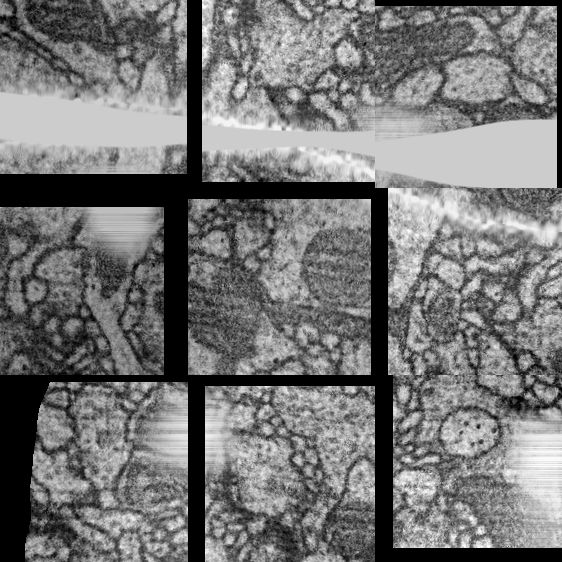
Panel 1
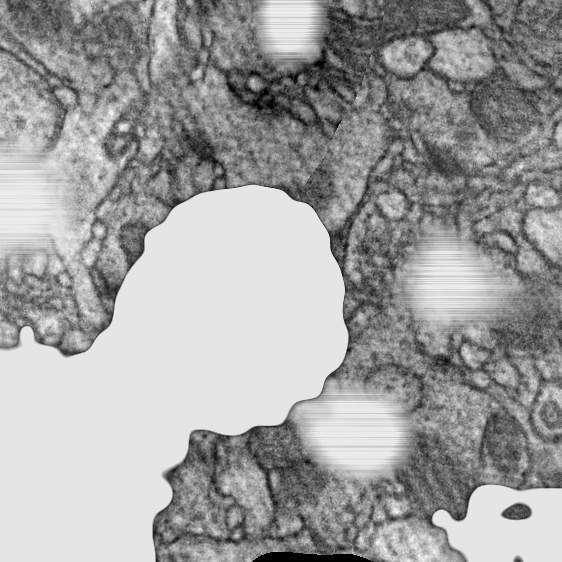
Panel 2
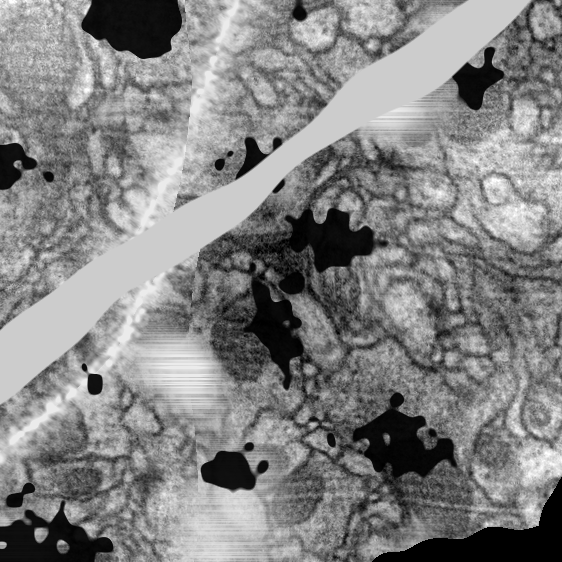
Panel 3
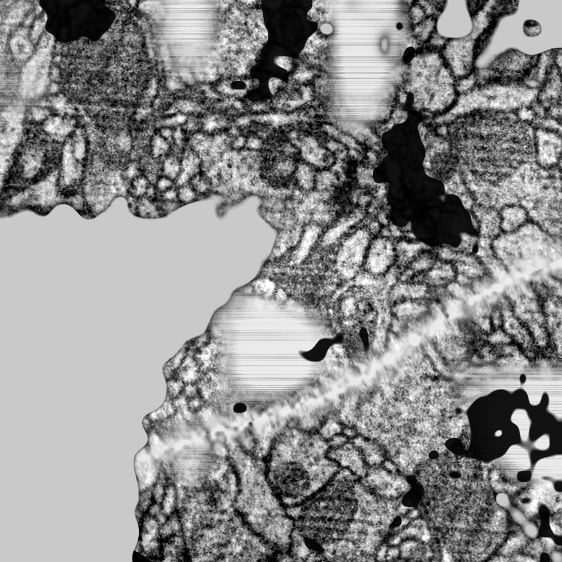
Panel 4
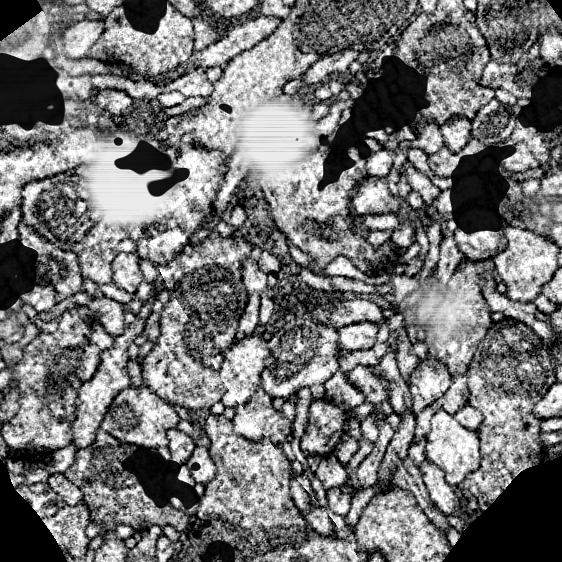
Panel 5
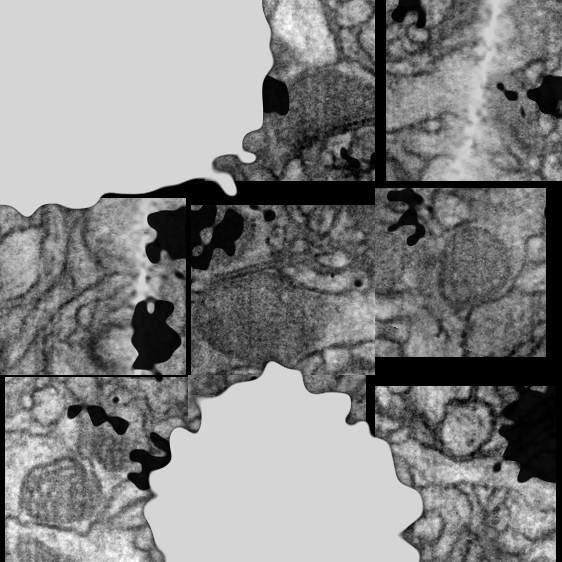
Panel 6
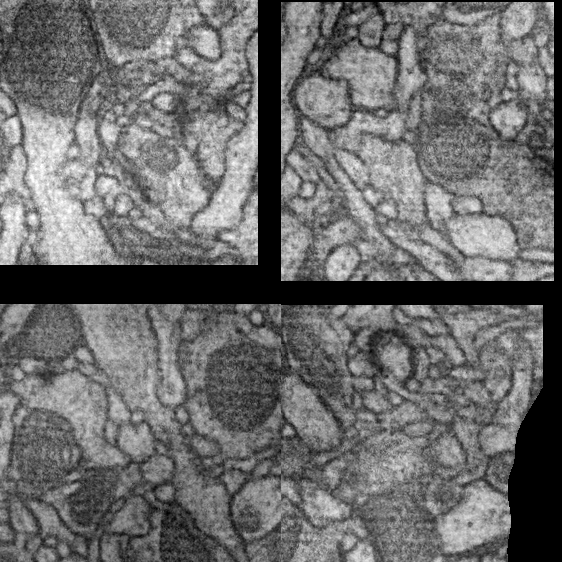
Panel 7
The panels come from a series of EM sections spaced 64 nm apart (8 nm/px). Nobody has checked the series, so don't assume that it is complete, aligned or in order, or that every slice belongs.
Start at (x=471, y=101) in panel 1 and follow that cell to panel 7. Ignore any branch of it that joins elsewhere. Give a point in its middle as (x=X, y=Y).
(x=371, y=74)

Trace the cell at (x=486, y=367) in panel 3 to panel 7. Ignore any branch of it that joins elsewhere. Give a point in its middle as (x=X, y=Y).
(x=409, y=412)

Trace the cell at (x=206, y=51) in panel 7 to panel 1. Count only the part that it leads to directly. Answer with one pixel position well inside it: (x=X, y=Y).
(x=349, y=57)

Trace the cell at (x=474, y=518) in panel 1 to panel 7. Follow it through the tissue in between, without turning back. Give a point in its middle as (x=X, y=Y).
(x=320, y=506)

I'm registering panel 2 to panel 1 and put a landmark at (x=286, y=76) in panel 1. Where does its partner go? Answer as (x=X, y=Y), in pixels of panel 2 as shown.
(x=246, y=63)

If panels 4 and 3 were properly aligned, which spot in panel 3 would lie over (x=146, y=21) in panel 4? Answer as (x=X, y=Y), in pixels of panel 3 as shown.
(x=75, y=16)

